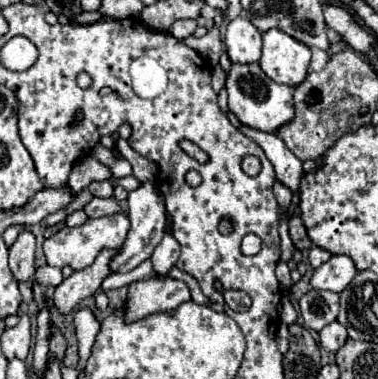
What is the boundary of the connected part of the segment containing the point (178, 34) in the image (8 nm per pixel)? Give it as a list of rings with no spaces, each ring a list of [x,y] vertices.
[[[178,19],[178,21],[172,25],[170,33],[172,33],[176,39],[186,39],[186,37],[194,35],[194,29],[196,29],[196,27],[198,27],[198,25],[196,25],[194,19]]]

